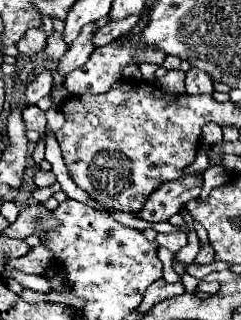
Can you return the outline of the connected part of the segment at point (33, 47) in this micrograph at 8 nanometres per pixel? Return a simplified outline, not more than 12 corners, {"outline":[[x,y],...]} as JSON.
{"outline":[[43,28],[27,30],[17,42],[23,56],[33,56],[45,48]]}

